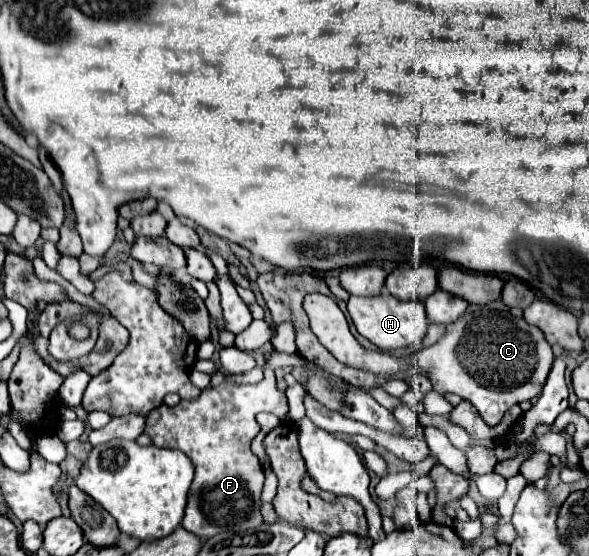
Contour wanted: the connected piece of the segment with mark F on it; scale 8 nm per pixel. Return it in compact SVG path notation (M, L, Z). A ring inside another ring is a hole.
M276 350L266 352L264 380L256 386L238 386L224 382L224 374L212 376L212 386L204 388L194 400L180 400L176 406L158 406L146 416L144 434L150 436L158 448L174 448L184 452L194 468L194 484L188 494L186 514L182 528L198 538L212 538L220 532L238 532L260 526L260 492L264 486L264 470L260 460L252 454L250 442L260 432L256 422L258 412L276 412L282 418L288 416L288 400L284 392L276 388L274 368L268 366L270 356Z

